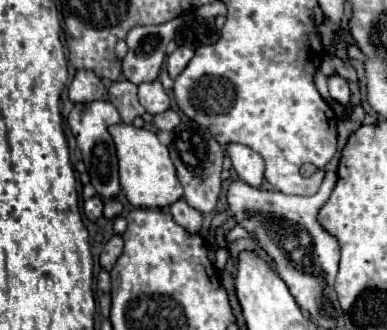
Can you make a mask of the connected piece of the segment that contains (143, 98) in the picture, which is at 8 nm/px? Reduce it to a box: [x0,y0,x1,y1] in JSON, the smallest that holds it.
[139,81,171,115]

